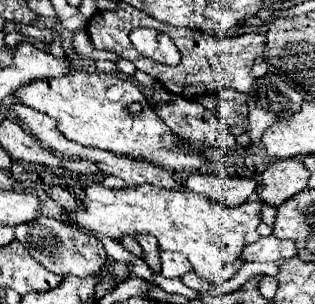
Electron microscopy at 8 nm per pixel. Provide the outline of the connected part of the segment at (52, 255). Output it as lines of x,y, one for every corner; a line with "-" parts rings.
40,216
40,220
32,220
32,222
16,226
16,240
24,244
26,250
32,254
32,258
38,260
44,268
62,276
66,274
90,276
90,274
100,272
100,268
106,262
106,252
94,236
48,216

